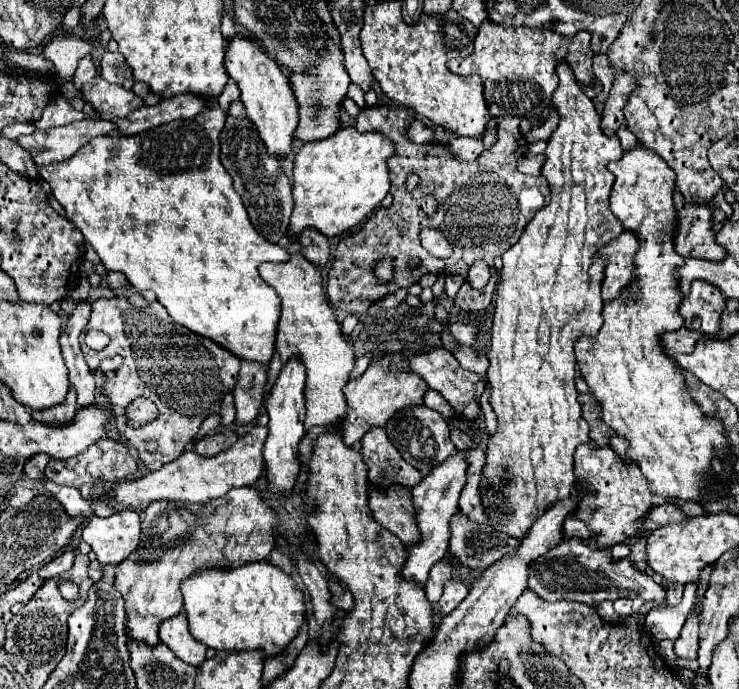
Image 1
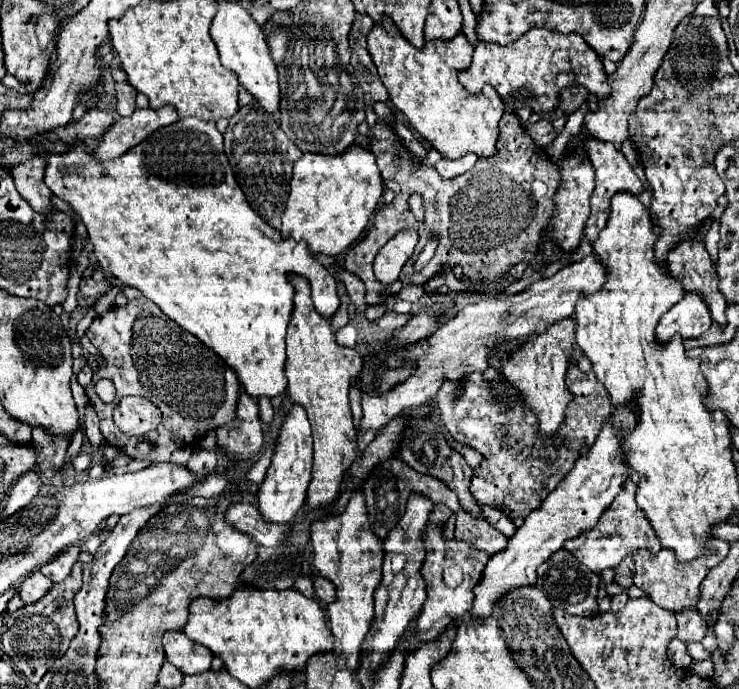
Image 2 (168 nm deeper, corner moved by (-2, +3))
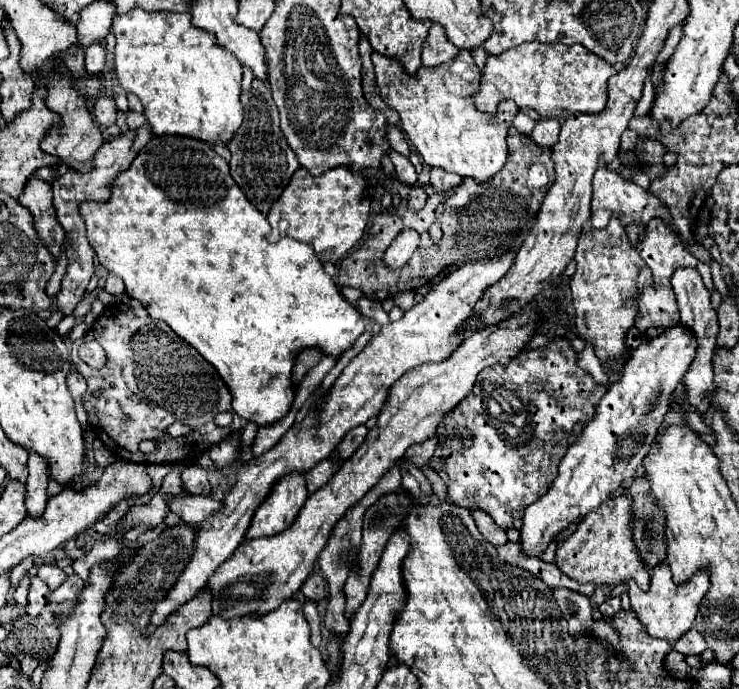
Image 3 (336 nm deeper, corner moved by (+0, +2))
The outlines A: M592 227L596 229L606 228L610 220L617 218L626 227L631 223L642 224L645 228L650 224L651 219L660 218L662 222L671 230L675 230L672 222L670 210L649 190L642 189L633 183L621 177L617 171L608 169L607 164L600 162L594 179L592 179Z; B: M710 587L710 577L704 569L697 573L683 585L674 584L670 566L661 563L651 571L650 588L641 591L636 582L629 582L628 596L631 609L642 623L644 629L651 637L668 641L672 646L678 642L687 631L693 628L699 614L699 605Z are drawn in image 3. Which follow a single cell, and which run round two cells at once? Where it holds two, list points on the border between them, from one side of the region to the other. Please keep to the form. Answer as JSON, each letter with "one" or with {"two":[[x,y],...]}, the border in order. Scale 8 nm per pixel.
{"A":"one","B":"one"}

